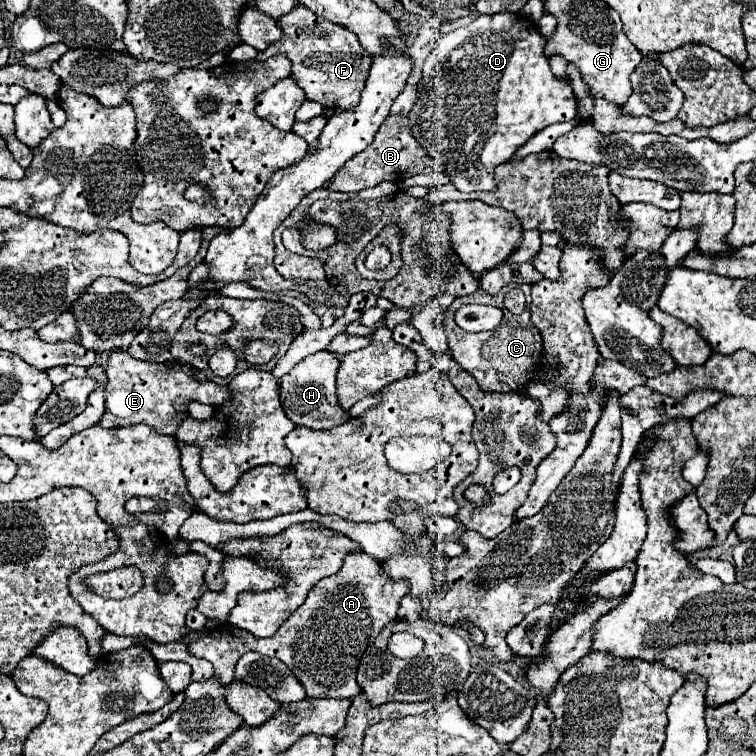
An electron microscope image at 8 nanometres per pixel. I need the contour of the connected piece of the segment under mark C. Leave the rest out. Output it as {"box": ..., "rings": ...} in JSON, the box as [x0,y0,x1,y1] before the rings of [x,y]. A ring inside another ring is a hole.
{"box":[441,284,543,392],"rings":[[[521,284],[519,288],[527,294],[527,310],[521,316],[513,316],[509,310],[503,308],[503,296],[501,294],[497,294],[497,298],[495,298],[495,296],[491,296],[491,294],[487,294],[485,290],[479,288],[477,292],[473,292],[469,296],[455,298],[455,302],[445,310],[445,314],[441,318],[441,328],[447,334],[449,352],[451,352],[453,360],[459,362],[459,366],[465,372],[475,376],[479,386],[483,390],[487,390],[487,392],[515,392],[515,390],[521,390],[523,386],[527,386],[529,380],[531,380],[533,370],[539,364],[539,356],[543,352],[541,334],[535,328],[535,324],[531,322],[531,314],[529,314],[529,304],[531,304],[529,292],[531,292],[531,286]],[[463,304],[489,304],[489,306],[497,306],[497,308],[503,310],[503,320],[501,320],[501,324],[493,332],[479,332],[479,334],[465,332],[453,320],[455,312]]]}

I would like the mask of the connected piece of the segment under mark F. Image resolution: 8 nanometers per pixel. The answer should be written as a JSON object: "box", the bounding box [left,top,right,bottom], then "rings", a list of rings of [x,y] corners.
{"box":[257,4,371,108],"rings":[[[299,4],[289,14],[281,16],[277,24],[283,30],[283,36],[267,50],[259,52],[257,60],[267,60],[269,56],[283,54],[291,60],[291,78],[305,92],[307,100],[319,102],[323,108],[355,108],[359,104],[359,94],[365,86],[371,68],[371,56],[363,50],[359,38],[351,30],[321,18]]]}

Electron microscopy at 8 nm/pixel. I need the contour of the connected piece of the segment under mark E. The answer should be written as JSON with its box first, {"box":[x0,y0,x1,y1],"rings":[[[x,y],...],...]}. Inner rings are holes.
{"box":[101,350,231,436],"rings":[[[117,350],[109,356],[107,366],[107,386],[105,386],[105,414],[101,418],[103,428],[119,428],[131,424],[147,424],[159,434],[173,436],[179,428],[179,412],[187,414],[189,402],[197,400],[209,406],[221,406],[231,400],[231,390],[213,382],[201,382],[193,376],[193,366],[183,362],[141,362],[135,360],[129,352]]]}

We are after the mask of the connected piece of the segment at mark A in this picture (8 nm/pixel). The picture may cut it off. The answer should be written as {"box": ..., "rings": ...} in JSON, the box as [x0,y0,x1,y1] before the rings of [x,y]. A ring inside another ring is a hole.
{"box":[189,552,409,698],"rings":[[[349,552],[341,570],[319,580],[319,584],[311,588],[305,604],[277,630],[275,636],[257,638],[227,622],[191,642],[189,654],[209,660],[215,666],[215,678],[223,686],[231,684],[237,660],[245,652],[255,650],[285,662],[295,678],[303,682],[309,698],[353,698],[361,692],[355,682],[359,658],[381,628],[397,618],[399,602],[407,592],[409,582],[389,578],[379,560],[365,552]]]}

